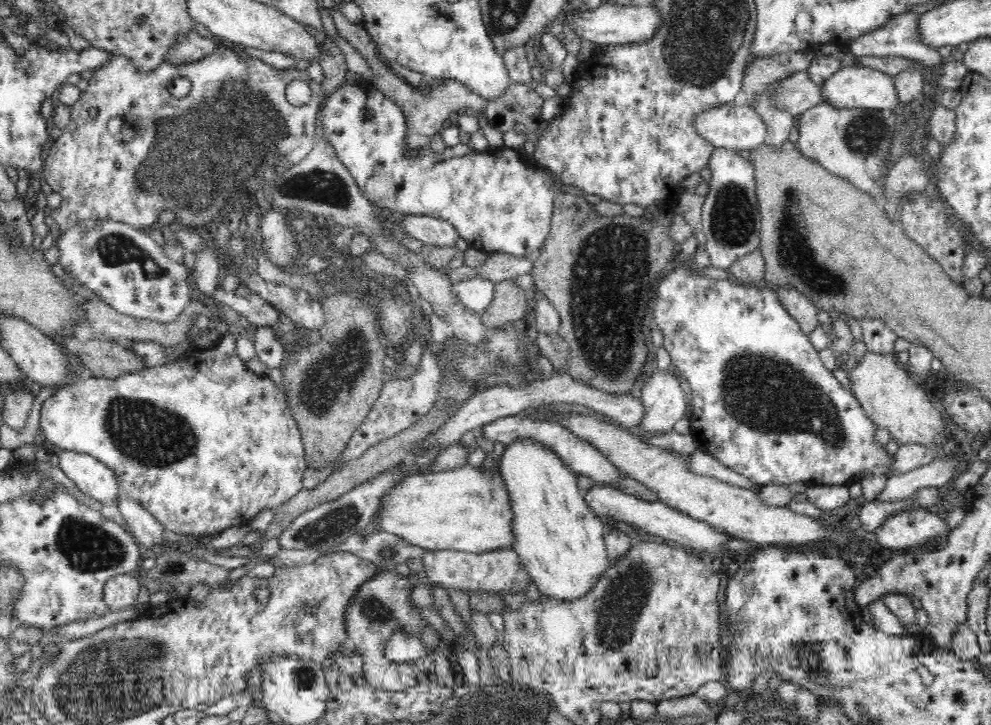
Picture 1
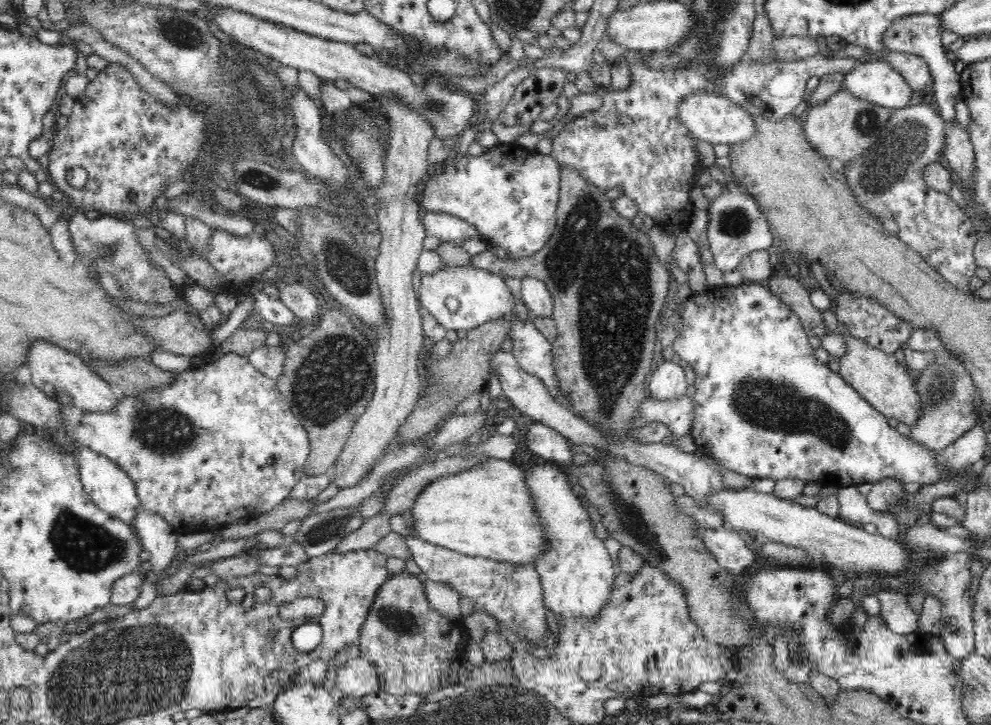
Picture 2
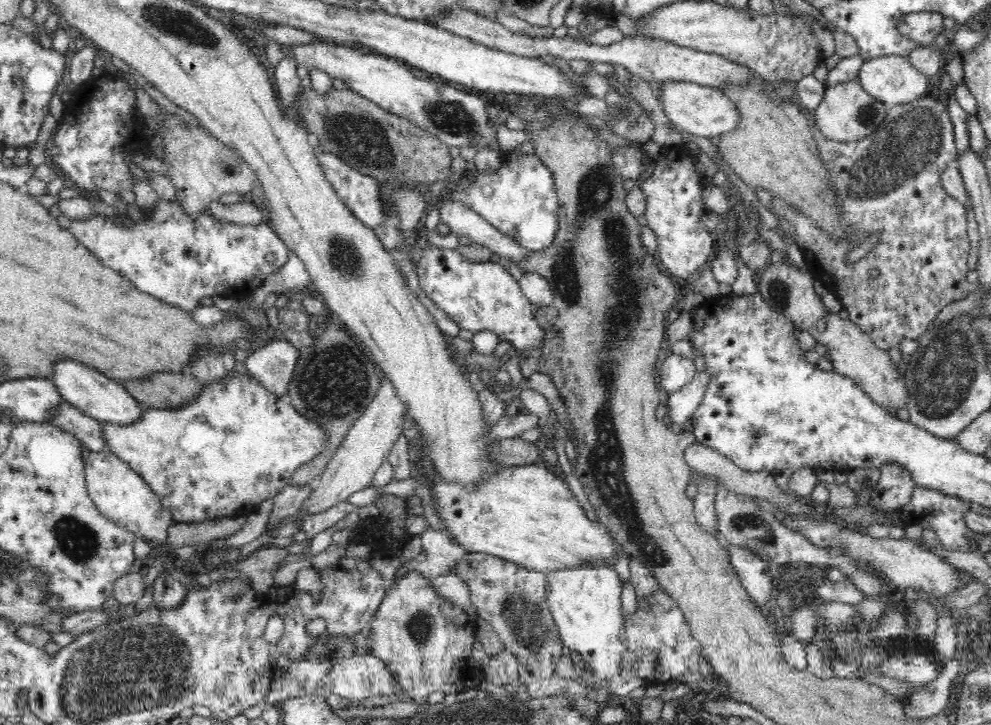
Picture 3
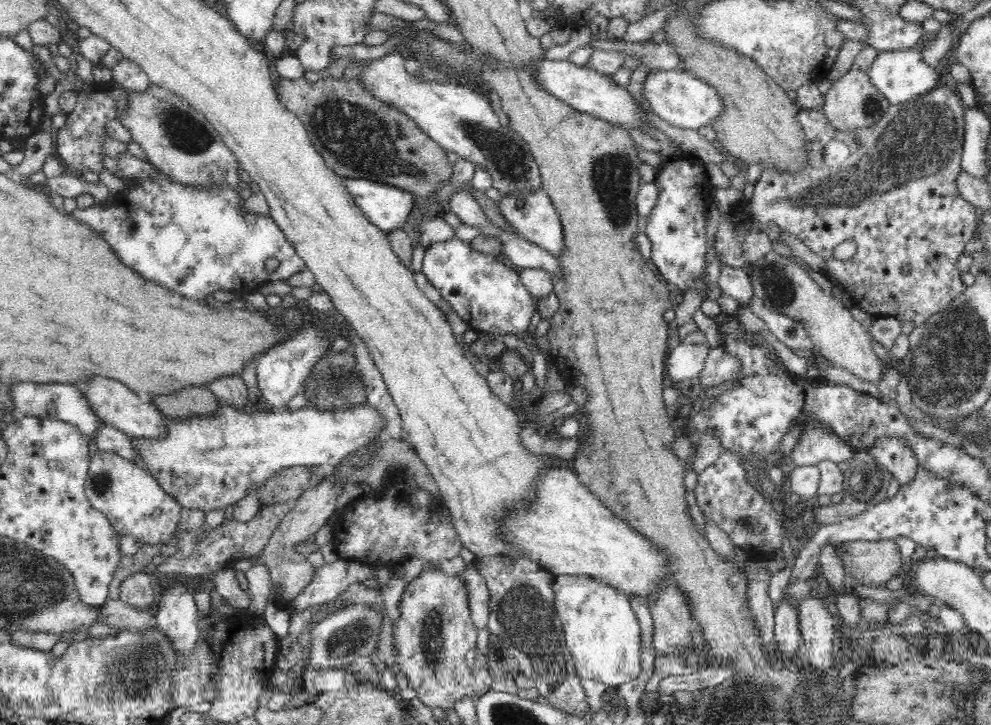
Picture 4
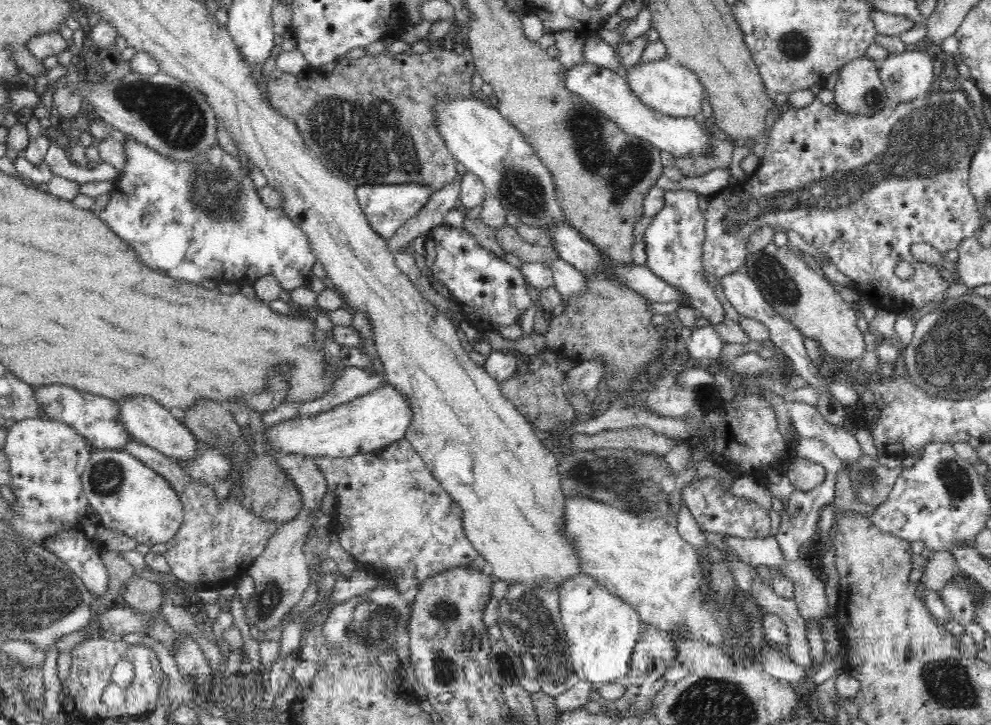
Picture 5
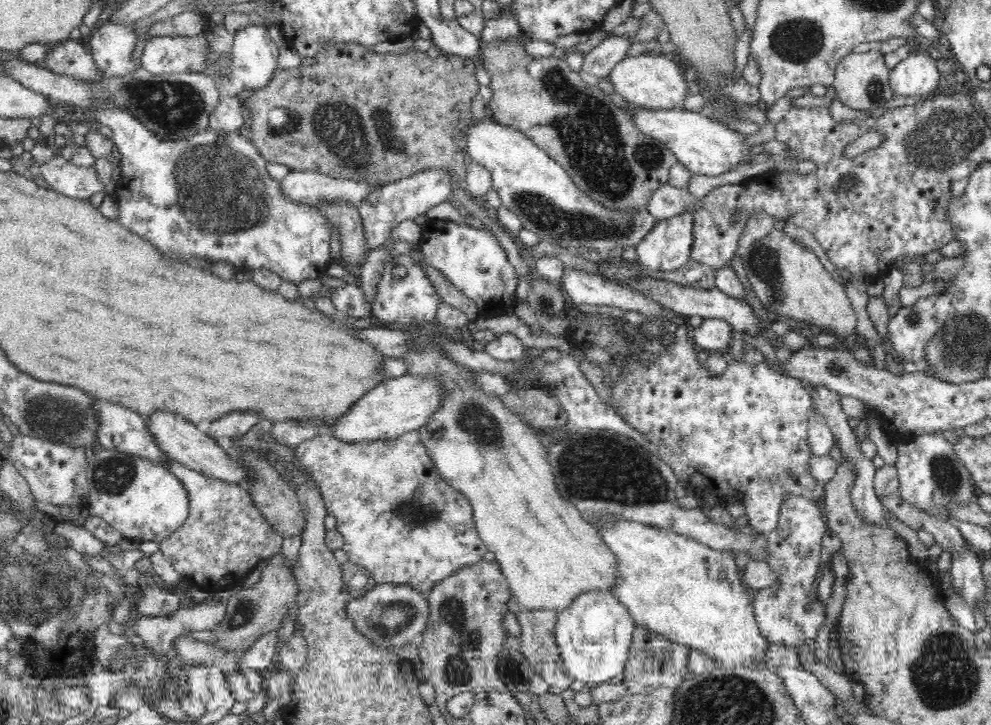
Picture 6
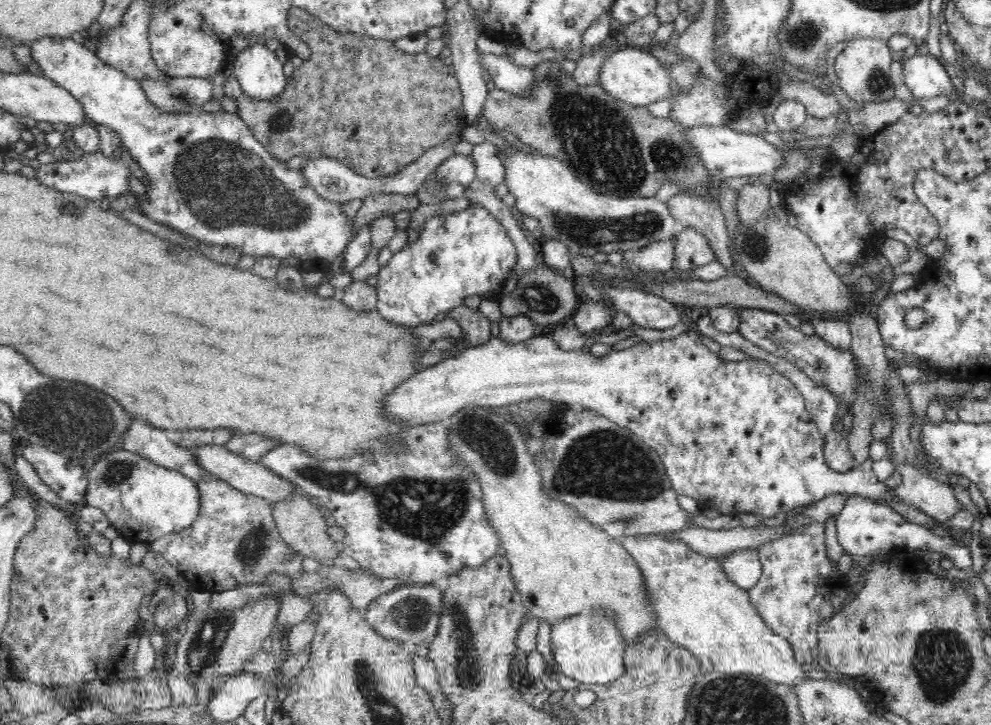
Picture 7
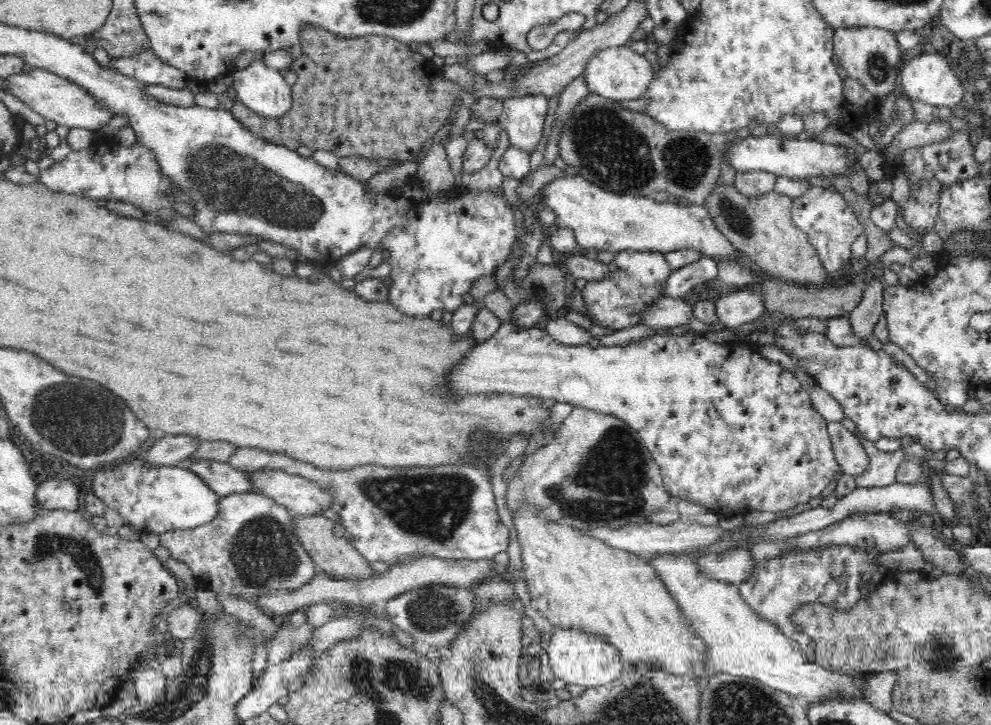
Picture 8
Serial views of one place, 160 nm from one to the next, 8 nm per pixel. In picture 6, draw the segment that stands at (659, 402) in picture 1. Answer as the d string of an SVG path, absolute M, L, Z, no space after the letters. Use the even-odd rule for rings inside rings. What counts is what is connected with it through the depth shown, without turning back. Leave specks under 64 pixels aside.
M719 318L703 319L700 328L694 329L692 339L700 350L711 352L726 351L730 338L736 332L728 321Z

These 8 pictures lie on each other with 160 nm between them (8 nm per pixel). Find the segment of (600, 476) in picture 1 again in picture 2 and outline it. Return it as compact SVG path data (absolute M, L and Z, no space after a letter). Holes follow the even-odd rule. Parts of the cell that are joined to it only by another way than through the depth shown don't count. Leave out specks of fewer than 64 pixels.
M529 422L524 441L537 459L573 467L572 447L568 439L542 422Z

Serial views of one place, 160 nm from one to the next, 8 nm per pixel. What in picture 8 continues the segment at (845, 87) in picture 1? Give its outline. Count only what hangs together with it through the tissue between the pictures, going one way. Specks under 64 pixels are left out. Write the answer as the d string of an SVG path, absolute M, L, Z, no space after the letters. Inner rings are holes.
M916 52L904 62L900 72L900 82L904 86L906 96L910 100L918 100L922 104L930 106L958 106L964 96L966 88L956 76L956 72L948 66L947 59L942 55Z

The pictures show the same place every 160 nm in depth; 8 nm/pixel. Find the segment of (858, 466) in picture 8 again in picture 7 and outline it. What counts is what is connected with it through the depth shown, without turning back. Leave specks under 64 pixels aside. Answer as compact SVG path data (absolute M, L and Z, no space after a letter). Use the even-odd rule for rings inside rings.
M832 429L825 434L824 455L826 455L827 464L837 472L852 471L857 466L844 430Z

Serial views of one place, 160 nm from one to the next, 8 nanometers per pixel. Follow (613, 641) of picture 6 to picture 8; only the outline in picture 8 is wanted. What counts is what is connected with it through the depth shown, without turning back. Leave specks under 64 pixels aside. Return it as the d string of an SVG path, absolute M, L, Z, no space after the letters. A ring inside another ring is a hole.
M554 627L548 647L543 653L548 655L553 678L588 689L620 680L624 669L620 655L611 644L582 630Z

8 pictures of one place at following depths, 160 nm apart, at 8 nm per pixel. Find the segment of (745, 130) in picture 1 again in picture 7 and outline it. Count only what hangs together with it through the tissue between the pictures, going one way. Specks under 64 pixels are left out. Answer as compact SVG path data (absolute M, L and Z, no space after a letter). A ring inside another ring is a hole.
M620 47L612 52L597 74L597 82L606 94L622 102L646 107L650 103L664 100L670 93L670 73L664 64L648 52L647 48Z

